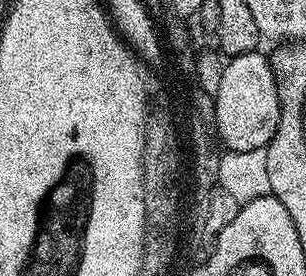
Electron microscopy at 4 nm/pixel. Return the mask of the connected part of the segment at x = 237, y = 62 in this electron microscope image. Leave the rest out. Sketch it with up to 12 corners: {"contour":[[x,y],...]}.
{"contour":[[262,51],[230,57],[214,85],[228,152],[266,149],[281,118]]}

